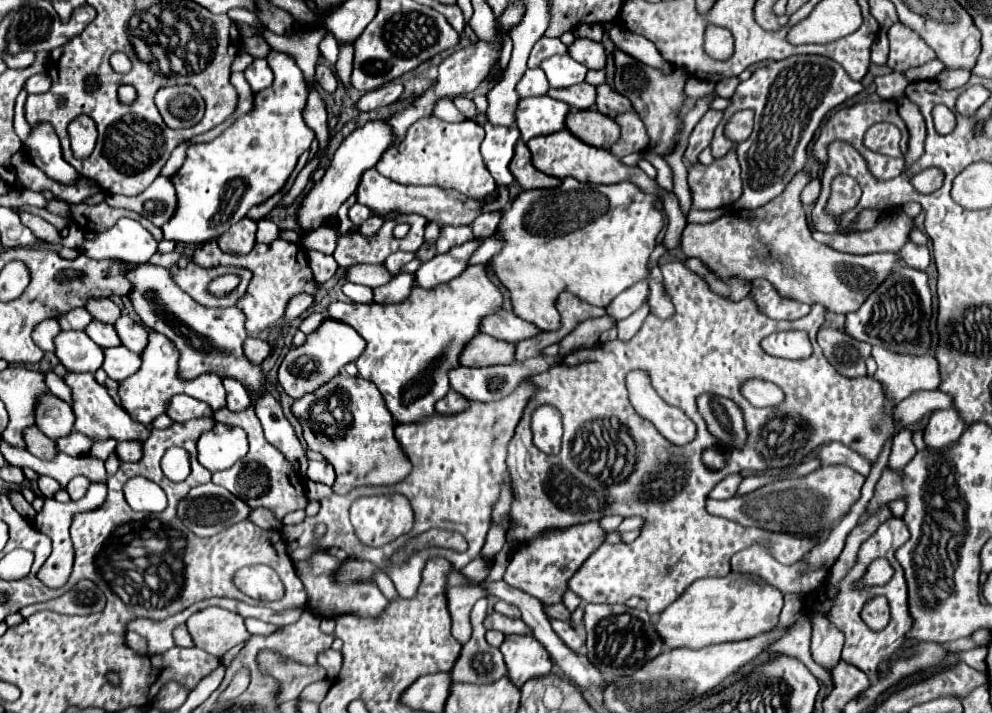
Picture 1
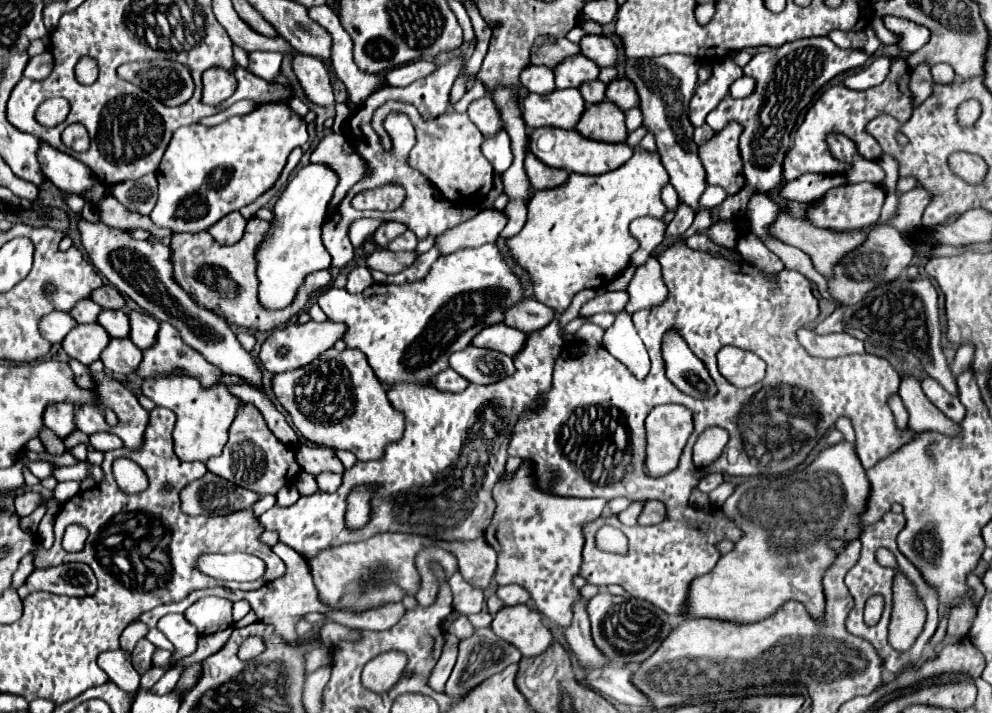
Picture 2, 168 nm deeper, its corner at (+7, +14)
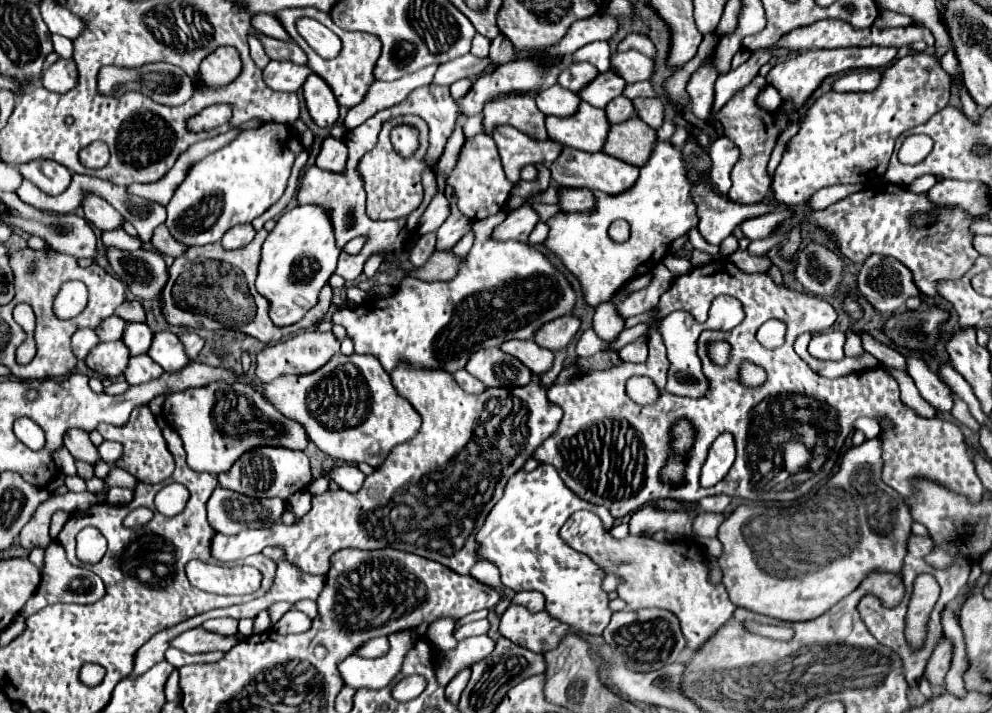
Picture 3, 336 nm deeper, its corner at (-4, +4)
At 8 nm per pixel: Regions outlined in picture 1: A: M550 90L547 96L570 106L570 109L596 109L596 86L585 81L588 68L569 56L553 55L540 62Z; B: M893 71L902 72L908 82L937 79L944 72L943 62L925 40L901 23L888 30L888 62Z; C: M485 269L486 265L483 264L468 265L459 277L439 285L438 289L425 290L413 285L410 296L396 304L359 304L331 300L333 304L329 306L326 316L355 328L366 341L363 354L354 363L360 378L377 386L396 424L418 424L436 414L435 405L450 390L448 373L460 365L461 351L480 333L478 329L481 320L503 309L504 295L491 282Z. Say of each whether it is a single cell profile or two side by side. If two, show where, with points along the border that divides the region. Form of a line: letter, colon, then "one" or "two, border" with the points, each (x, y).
A: two, border (584, 81), (566, 87), (550, 88)
B: two, border (935, 58), (923, 63), (918, 68), (911, 68), (904, 73)
C: one

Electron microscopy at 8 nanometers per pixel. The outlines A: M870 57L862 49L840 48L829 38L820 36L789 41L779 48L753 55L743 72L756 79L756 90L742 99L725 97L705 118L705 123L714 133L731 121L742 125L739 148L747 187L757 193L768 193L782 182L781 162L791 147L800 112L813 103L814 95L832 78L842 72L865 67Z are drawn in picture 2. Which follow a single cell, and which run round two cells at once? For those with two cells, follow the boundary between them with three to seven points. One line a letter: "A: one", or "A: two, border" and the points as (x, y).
A: one

